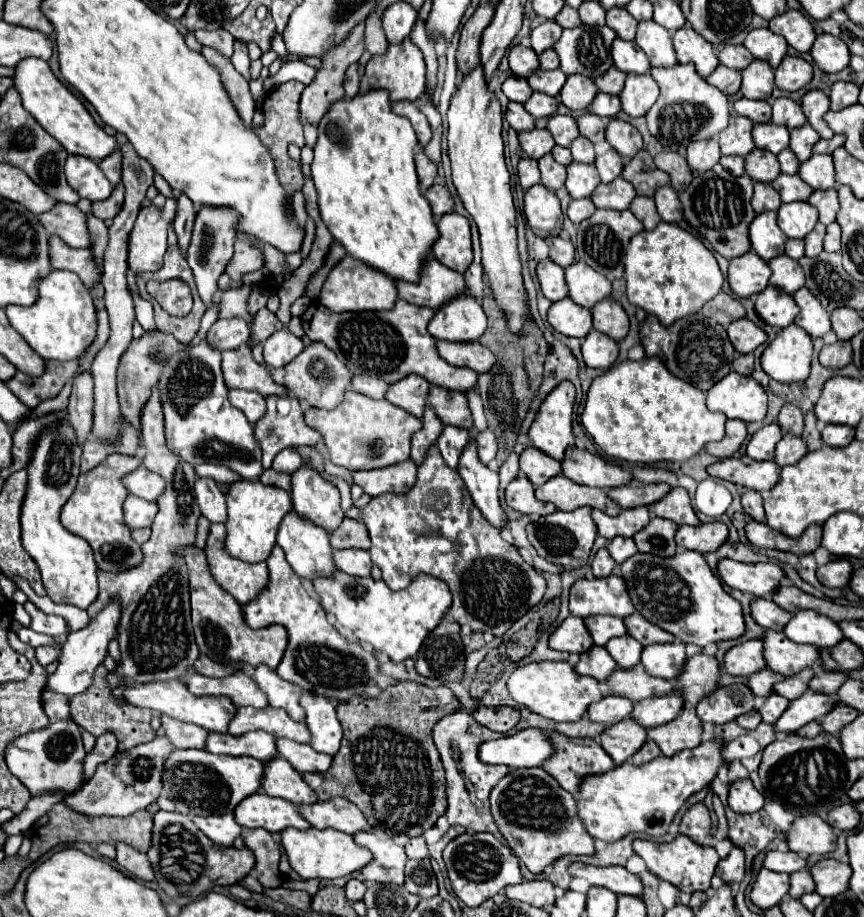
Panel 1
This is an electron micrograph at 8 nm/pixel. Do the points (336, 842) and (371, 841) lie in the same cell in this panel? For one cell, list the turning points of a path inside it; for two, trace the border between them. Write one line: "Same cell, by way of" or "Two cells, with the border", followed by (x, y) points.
Two cells, with the border (353, 836), (354, 841), (358, 845), (369, 849), (373, 855), (369, 864), (364, 865), (364, 868), (359, 870)

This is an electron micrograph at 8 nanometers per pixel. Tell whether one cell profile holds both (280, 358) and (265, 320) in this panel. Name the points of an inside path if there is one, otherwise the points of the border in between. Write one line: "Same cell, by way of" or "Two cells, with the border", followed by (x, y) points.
Two cells, with the border (263, 344), (264, 341), (266, 341), (266, 339), (268, 339), (268, 337), (272, 335), (272, 333), (275, 333), (276, 331), (283, 329)

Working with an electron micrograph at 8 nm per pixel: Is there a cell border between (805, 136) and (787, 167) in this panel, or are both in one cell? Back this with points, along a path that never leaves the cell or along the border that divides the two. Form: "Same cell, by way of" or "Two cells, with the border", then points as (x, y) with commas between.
Two cells, with the border (789, 148), (794, 152), (794, 155), (796, 155), (798, 161), (800, 161), (801, 164)

